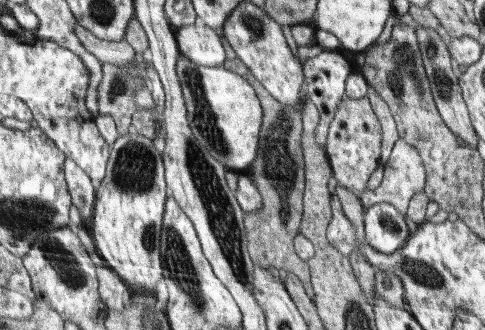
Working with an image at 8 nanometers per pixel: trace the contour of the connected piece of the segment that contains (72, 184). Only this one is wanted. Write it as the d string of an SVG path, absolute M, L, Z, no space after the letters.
M68 157L64 162L64 175L72 199L72 205L78 208L83 225L89 227L94 217L96 191L90 176Z

